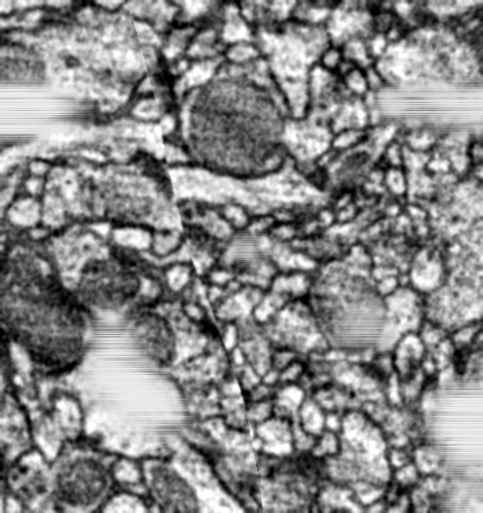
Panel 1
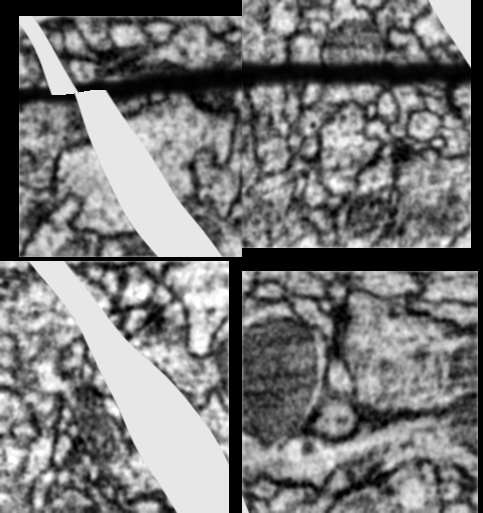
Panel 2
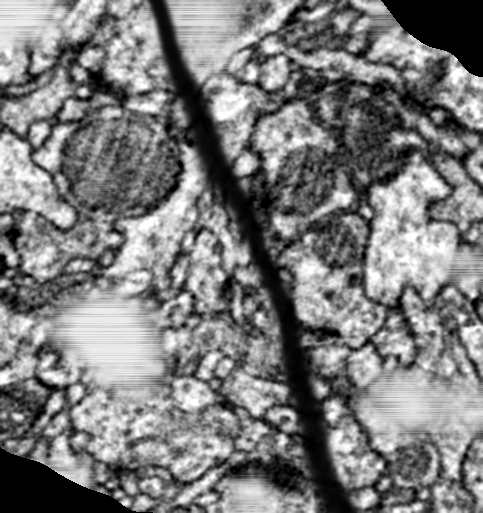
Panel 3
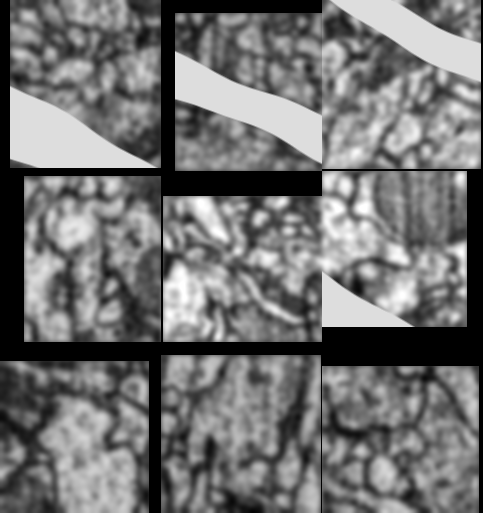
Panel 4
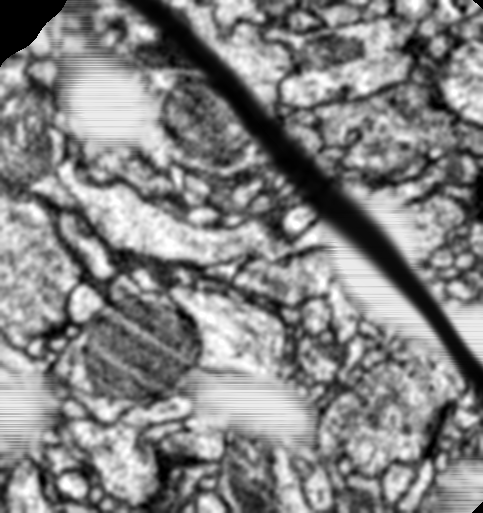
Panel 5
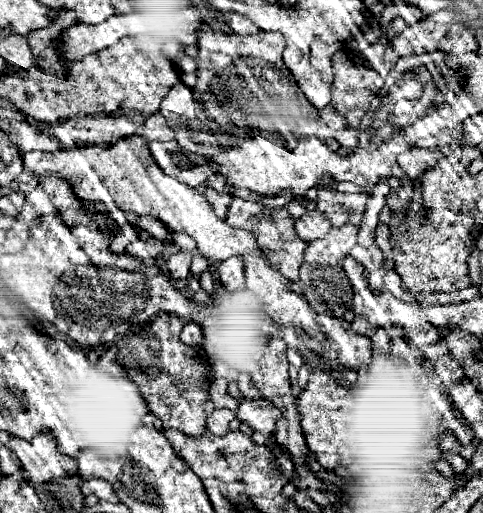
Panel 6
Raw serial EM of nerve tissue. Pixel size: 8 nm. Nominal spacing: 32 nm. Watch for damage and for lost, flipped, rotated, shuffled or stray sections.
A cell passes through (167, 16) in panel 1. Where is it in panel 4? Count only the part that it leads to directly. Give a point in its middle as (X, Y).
(176, 471)

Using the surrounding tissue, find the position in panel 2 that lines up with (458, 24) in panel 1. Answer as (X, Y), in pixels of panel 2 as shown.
(9, 278)

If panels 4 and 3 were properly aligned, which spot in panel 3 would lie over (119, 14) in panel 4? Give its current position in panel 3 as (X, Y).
(368, 469)

